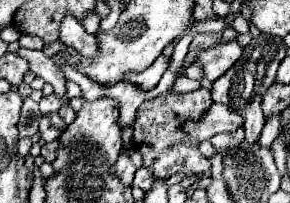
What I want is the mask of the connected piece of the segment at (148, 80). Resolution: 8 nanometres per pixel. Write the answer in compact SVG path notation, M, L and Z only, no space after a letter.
M161 54L150 67L144 70L144 72L128 73L124 81L136 83L145 91L149 91L158 84L162 75L169 67L170 62L170 58L167 60L167 58Z

